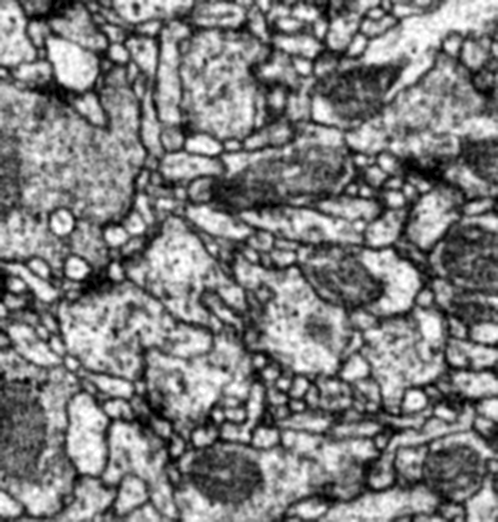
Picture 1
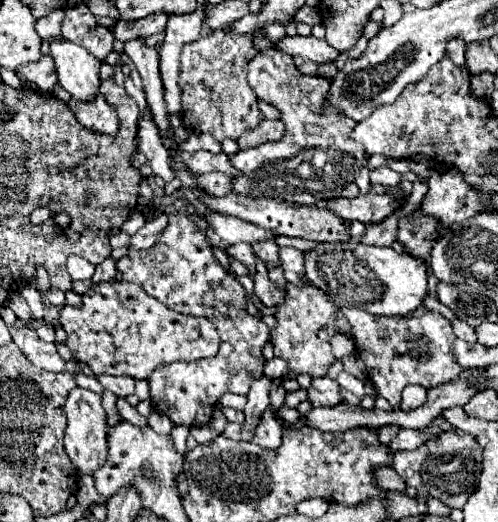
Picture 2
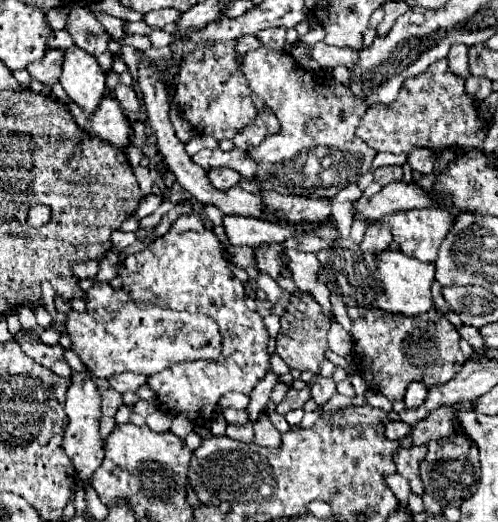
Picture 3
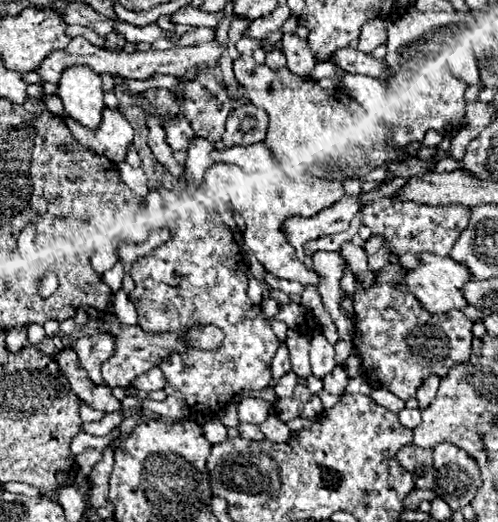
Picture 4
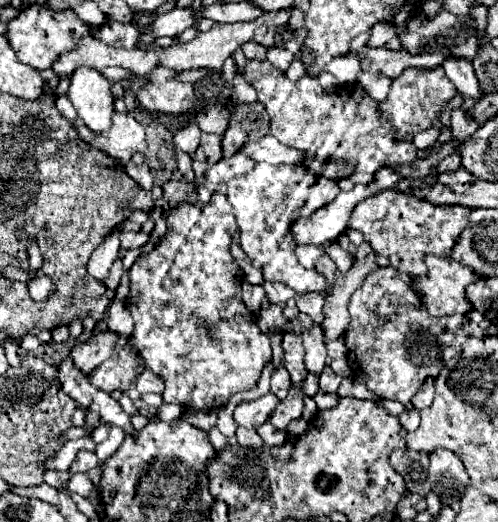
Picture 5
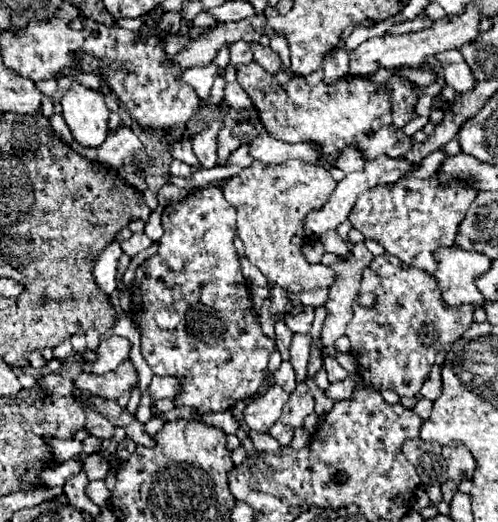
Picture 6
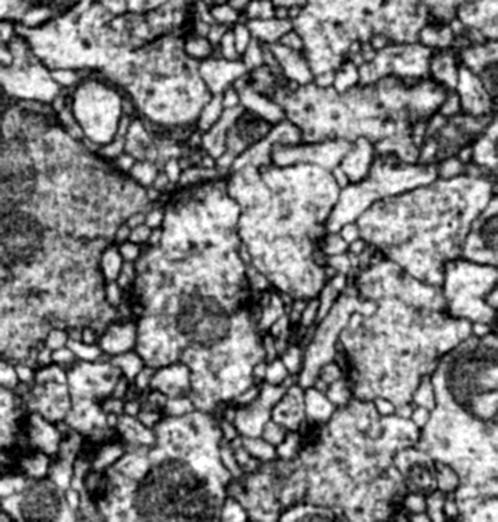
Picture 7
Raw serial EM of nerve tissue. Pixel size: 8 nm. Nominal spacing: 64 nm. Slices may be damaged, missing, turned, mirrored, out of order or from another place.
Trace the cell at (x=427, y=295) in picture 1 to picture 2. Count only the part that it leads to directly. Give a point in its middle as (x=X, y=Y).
(x=431, y=303)

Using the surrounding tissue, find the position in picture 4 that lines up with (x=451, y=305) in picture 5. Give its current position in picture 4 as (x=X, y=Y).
(x=457, y=302)

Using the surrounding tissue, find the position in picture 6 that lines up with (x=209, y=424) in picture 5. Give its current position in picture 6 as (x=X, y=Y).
(x=219, y=426)

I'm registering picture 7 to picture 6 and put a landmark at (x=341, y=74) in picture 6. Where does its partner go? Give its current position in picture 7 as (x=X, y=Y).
(x=352, y=80)

